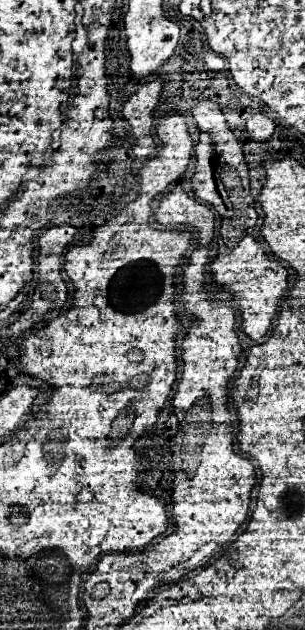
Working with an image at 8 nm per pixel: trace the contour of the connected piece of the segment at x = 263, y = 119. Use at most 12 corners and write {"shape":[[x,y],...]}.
{"shape":[[264,113],[245,123],[251,141],[269,141],[275,123]]}

